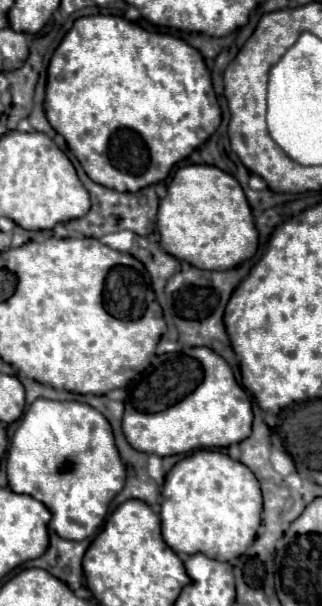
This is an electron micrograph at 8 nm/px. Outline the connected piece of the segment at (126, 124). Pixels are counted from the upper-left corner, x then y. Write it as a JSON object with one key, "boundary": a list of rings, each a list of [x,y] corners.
{"boundary":[[[84,16],[78,18],[72,26],[72,30],[64,36],[64,40],[60,42],[60,46],[56,48],[56,52],[52,54],[50,66],[48,66],[48,86],[46,86],[46,116],[48,122],[52,124],[52,128],[64,136],[64,140],[68,142],[70,152],[78,158],[78,162],[82,164],[84,172],[88,176],[92,176],[92,180],[96,180],[98,184],[104,184],[106,188],[116,188],[118,192],[138,192],[144,186],[162,182],[172,166],[184,158],[188,158],[200,144],[204,144],[210,134],[220,126],[220,106],[212,88],[212,80],[210,80],[210,72],[204,64],[202,54],[192,48],[188,42],[184,42],[182,38],[174,38],[170,34],[158,34],[158,32],[148,32],[139,25],[133,23],[120,16]]]}

